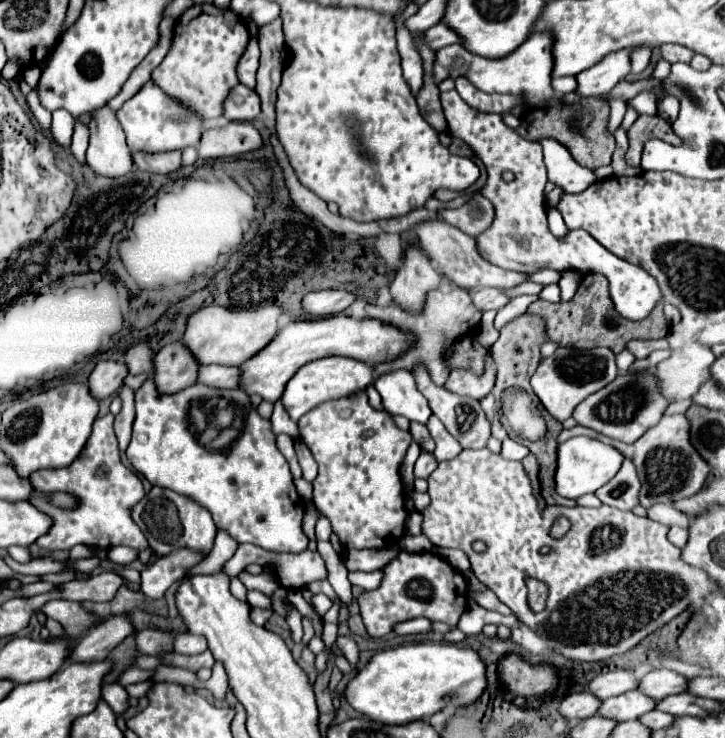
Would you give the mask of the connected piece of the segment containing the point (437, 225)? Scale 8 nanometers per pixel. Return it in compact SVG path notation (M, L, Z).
M430 218L422 224L418 224L416 228L416 234L418 234L418 240L420 240L420 246L426 250L426 254L430 254L430 258L434 258L440 266L440 270L452 280L456 282L460 288L482 288L482 286L494 286L494 288L500 288L500 290L508 290L508 288L514 288L522 282L528 280L528 274L516 274L516 272L506 272L502 268L496 268L494 264L486 262L478 250L476 250L476 242L472 236L464 234L462 230L442 222L440 218Z

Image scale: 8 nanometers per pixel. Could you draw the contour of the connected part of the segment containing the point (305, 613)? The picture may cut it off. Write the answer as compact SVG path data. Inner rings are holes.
M288 590L288 600L296 607L302 617L309 617L312 620L315 636L321 635L323 623L321 618L314 612L305 601L300 590Z

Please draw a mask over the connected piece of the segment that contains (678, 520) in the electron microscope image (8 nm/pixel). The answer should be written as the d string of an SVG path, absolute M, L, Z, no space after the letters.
M672 504L650 506L646 510L646 516L650 520L656 520L656 522L662 522L662 524L668 524L668 526L682 526L682 528L690 526L690 520L686 518L686 514L678 514L678 510L674 510Z

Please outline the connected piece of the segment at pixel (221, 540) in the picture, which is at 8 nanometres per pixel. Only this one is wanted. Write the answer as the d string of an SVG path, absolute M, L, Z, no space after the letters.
M218 528L218 534L216 534L216 542L214 542L214 550L210 552L210 556L202 562L202 564L196 564L188 570L188 576L194 576L194 574L210 574L210 572L220 572L224 562L232 558L232 554L236 552L236 546L238 542L226 532L226 530L220 530Z

